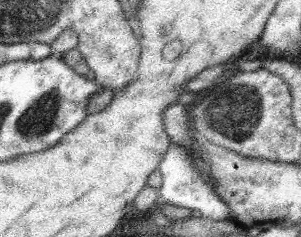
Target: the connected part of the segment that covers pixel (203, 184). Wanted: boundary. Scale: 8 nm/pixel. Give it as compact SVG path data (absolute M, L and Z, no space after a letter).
M168 144L167 149L161 155L161 160L157 164L157 173L161 175L161 186L156 189L159 203L167 203L173 207L182 207L199 212L199 218L211 220L227 220L227 203L213 191L211 182L207 181L198 163L193 162L189 156L188 149L177 144Z

